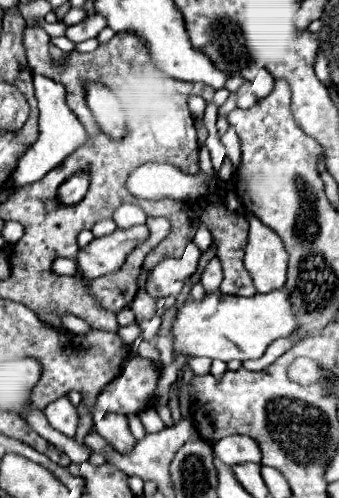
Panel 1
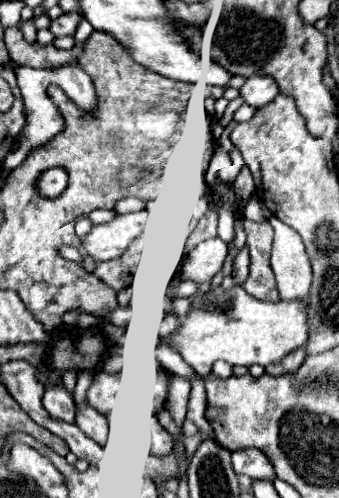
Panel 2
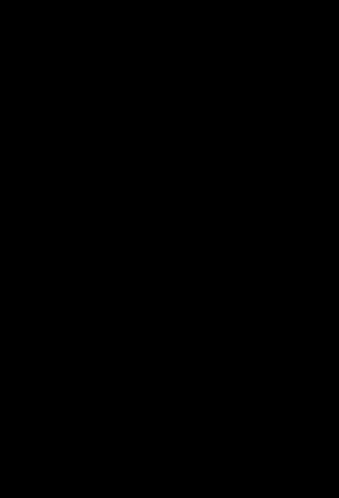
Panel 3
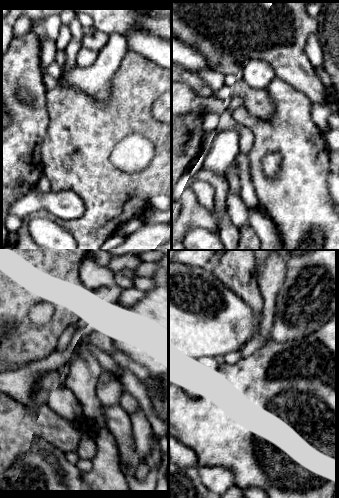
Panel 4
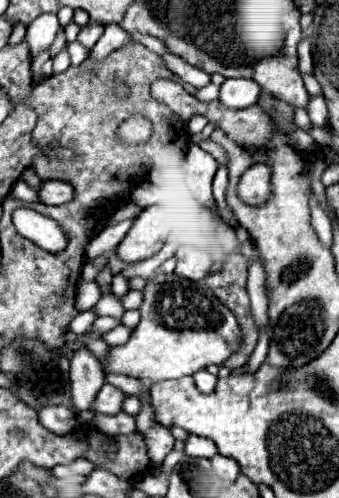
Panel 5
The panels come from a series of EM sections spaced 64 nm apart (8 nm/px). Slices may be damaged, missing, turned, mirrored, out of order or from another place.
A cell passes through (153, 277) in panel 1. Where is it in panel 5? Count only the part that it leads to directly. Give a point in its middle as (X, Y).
(193, 264)

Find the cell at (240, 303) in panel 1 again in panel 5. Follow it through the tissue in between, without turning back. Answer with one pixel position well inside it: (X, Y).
(184, 325)

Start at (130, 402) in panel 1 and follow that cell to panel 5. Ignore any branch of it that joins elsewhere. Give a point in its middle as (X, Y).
(110, 402)

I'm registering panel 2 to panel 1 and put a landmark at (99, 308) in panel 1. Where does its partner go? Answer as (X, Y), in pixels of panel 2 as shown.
(96, 294)

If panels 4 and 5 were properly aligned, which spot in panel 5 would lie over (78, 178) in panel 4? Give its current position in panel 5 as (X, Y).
(69, 162)

